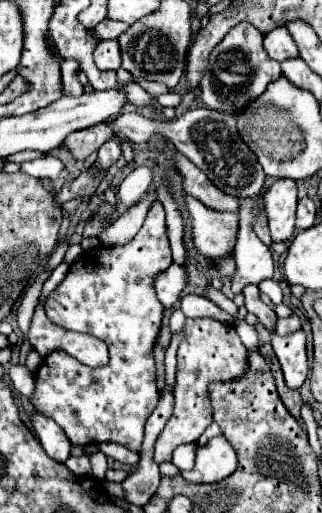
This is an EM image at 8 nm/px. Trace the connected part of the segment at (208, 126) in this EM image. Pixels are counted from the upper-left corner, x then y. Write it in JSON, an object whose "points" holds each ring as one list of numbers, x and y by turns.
{"points":[[193,109,175,121,147,119,139,113,123,113,121,117,117,117,111,123,103,123,103,125,85,129,85,131,75,131,73,135,69,135,69,139,65,139,63,147,67,151,71,151,75,159,85,159,87,155,95,153,103,145,103,141,109,139,109,135,115,135,115,133,135,145,145,143,153,135,167,137,177,147,179,153,183,153,191,163,195,163,211,179,211,183,215,187,219,187,221,191,225,191,237,199,257,195,263,189,265,173,263,173,257,157,253,155,253,151,241,139,241,135,237,131,235,117,231,117,227,113,219,113,213,109]]}

